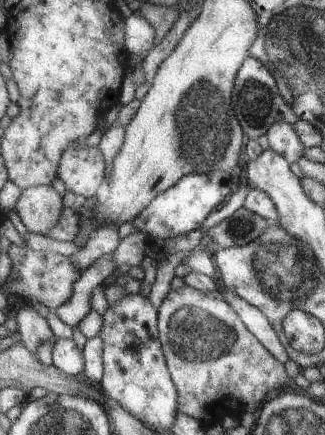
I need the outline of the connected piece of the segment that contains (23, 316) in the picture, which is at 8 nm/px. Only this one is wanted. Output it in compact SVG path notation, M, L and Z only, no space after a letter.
M31 303L19 309L17 313L18 332L21 334L21 343L33 354L37 354L39 344L53 338L53 332L47 320L35 310Z

